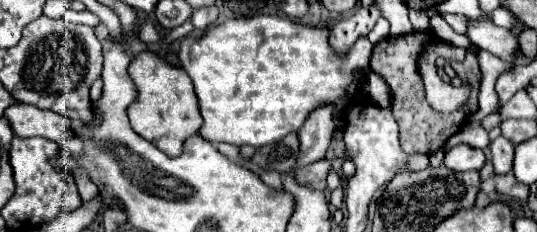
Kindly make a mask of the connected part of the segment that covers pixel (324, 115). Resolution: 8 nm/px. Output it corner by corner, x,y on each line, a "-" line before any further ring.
322,104
322,106
316,106
314,110
310,110
302,128
298,130
302,144
300,144
300,156
298,156
296,166
312,164
312,162
324,158
328,144
332,140
334,128
336,128
336,124
334,124
334,106
332,104

